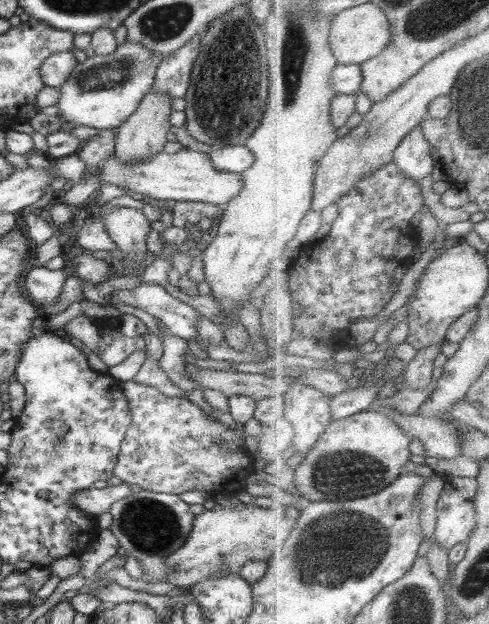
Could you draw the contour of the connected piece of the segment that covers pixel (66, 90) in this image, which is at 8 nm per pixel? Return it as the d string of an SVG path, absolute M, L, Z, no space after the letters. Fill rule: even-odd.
M128 42L107 55L94 55L78 62L59 86L58 116L70 126L91 126L98 131L121 126L137 110L144 94L152 89L159 63L165 59L141 44Z

